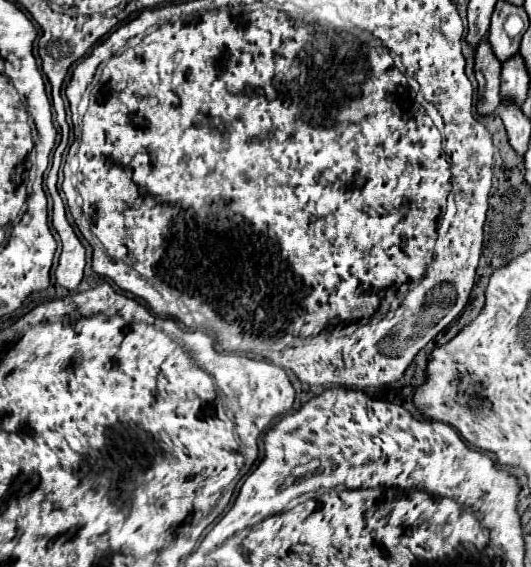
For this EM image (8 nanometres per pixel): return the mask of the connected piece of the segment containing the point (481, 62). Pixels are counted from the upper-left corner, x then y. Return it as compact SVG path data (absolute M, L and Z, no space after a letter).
M480 41L482 47L476 47L476 81L478 81L478 113L494 113L500 103L500 61L494 55L490 43Z

